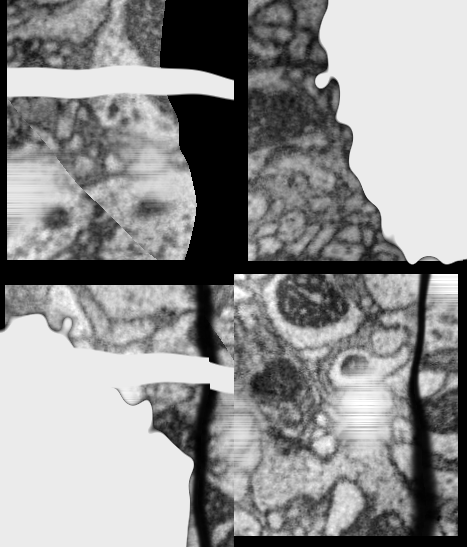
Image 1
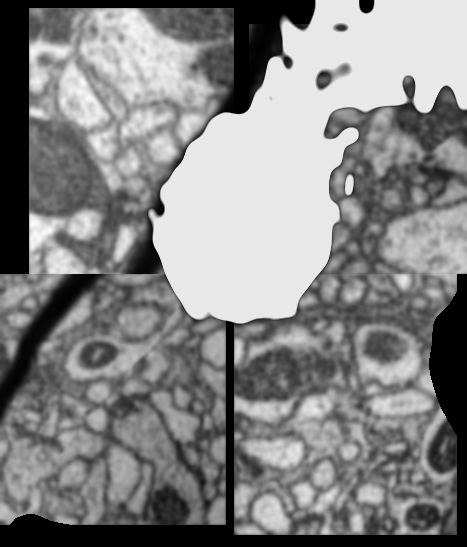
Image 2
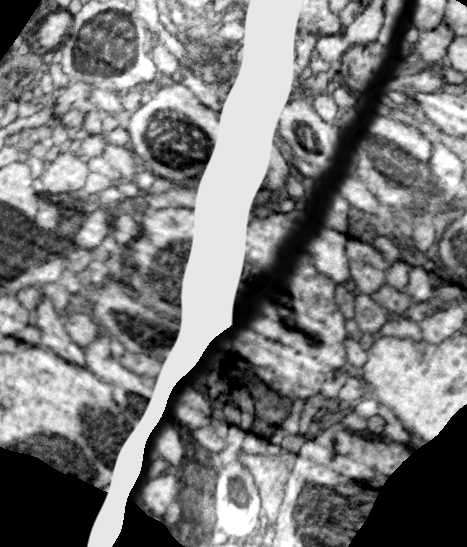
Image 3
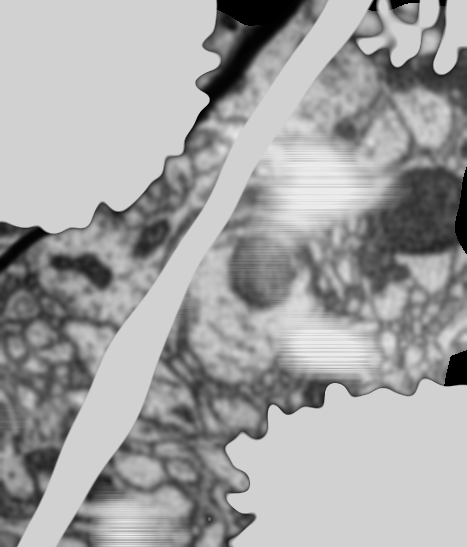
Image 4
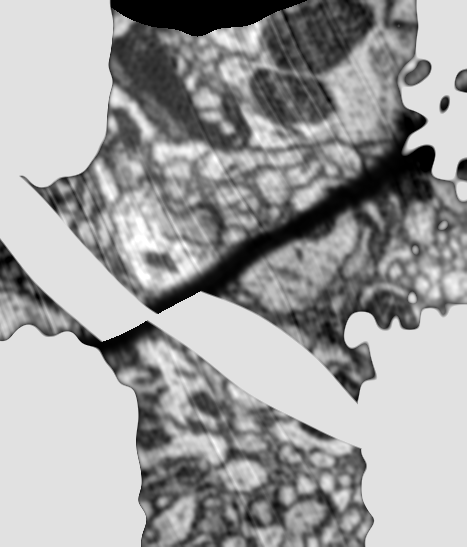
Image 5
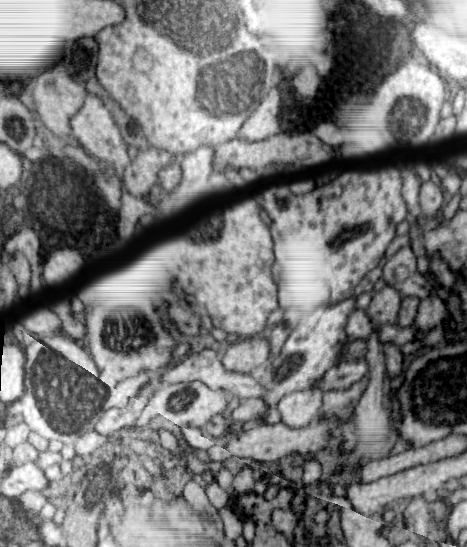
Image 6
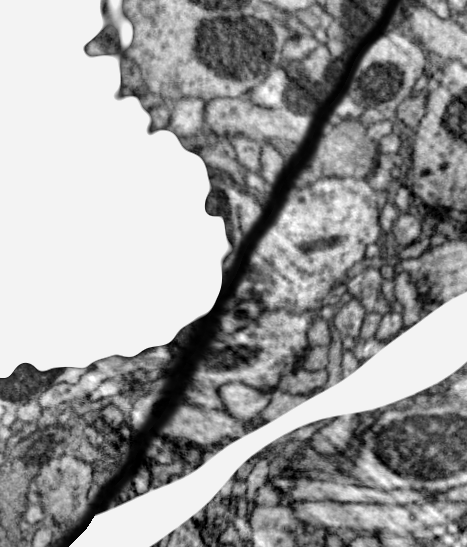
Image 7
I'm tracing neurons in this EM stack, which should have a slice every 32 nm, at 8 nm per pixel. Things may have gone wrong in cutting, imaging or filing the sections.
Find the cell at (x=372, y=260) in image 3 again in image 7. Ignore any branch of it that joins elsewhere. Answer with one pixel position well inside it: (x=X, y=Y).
(x=319, y=335)

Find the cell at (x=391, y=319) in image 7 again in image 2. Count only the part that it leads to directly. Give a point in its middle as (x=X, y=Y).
(x=354, y=292)

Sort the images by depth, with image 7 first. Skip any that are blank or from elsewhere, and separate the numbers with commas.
7, 6, 5, 4, 3, 2, 1

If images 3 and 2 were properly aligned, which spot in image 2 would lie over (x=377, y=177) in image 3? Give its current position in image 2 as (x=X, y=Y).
(x=265, y=355)

